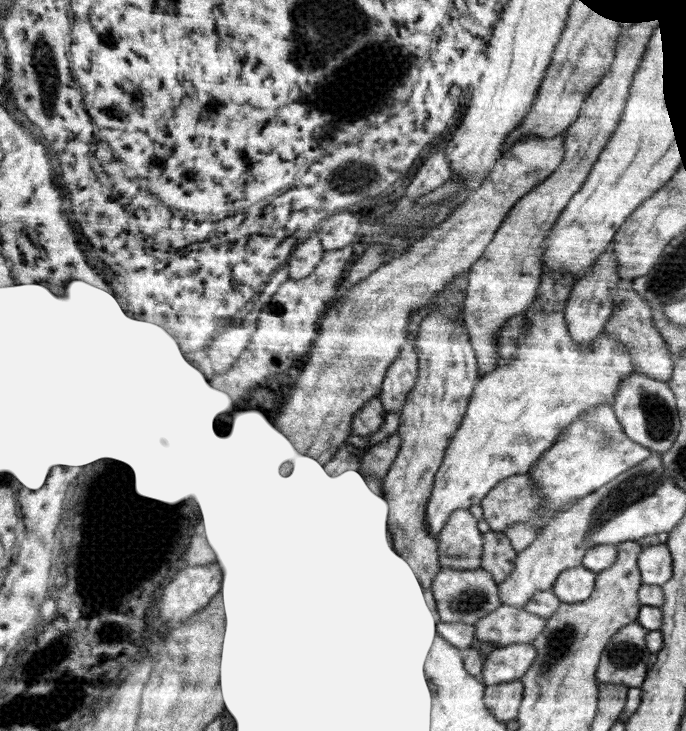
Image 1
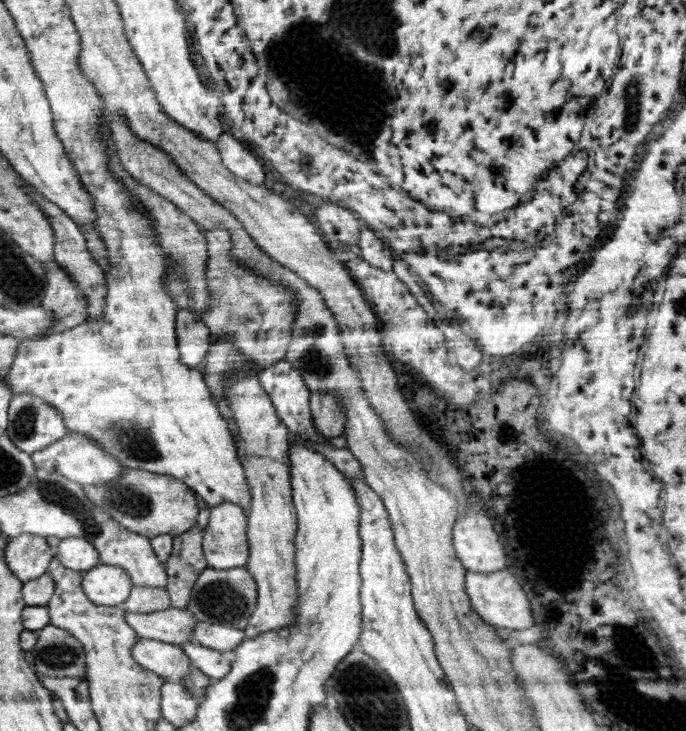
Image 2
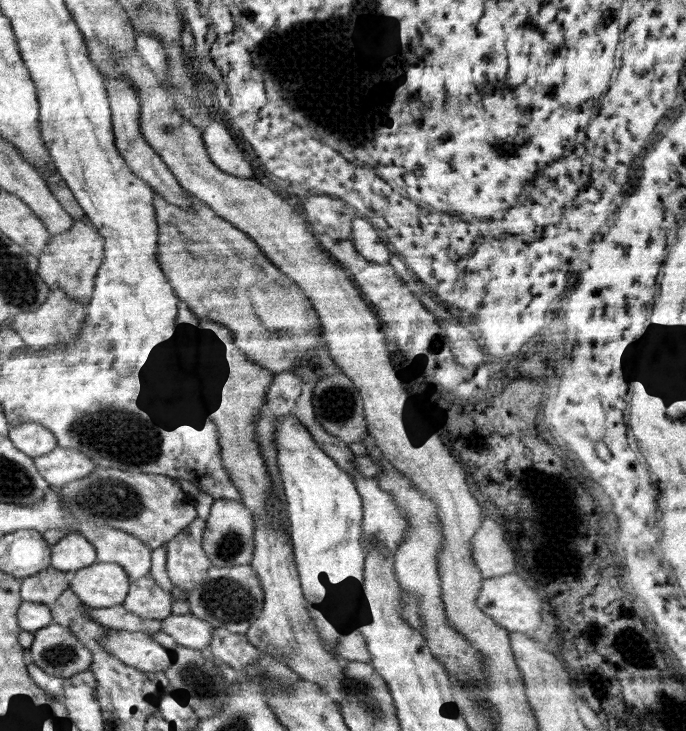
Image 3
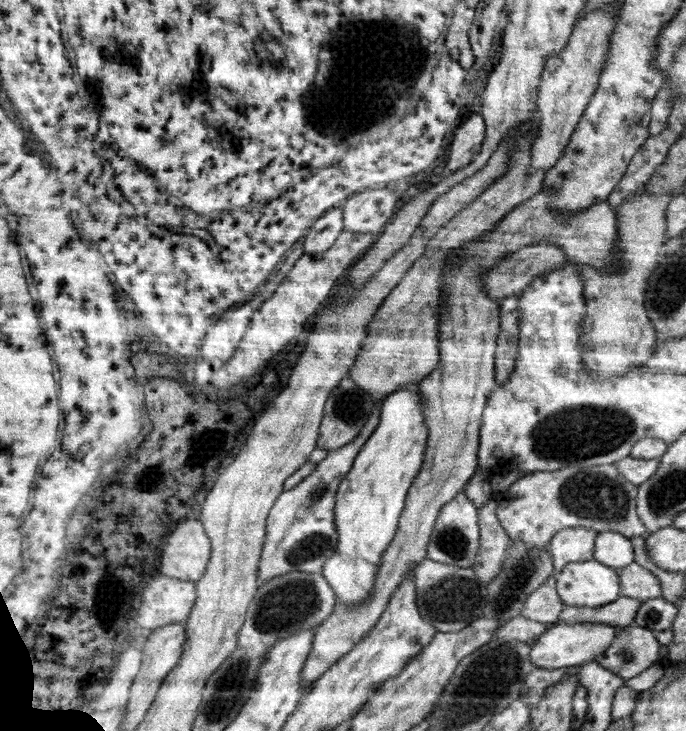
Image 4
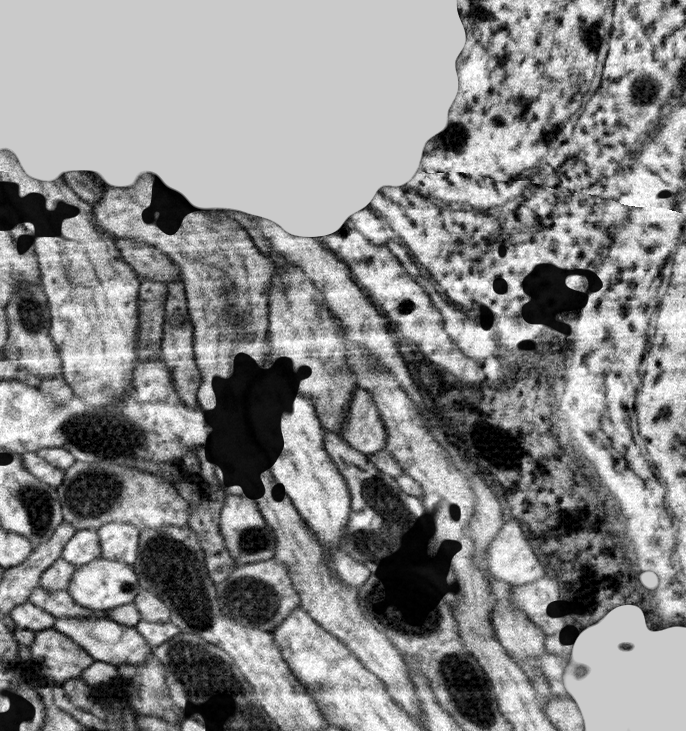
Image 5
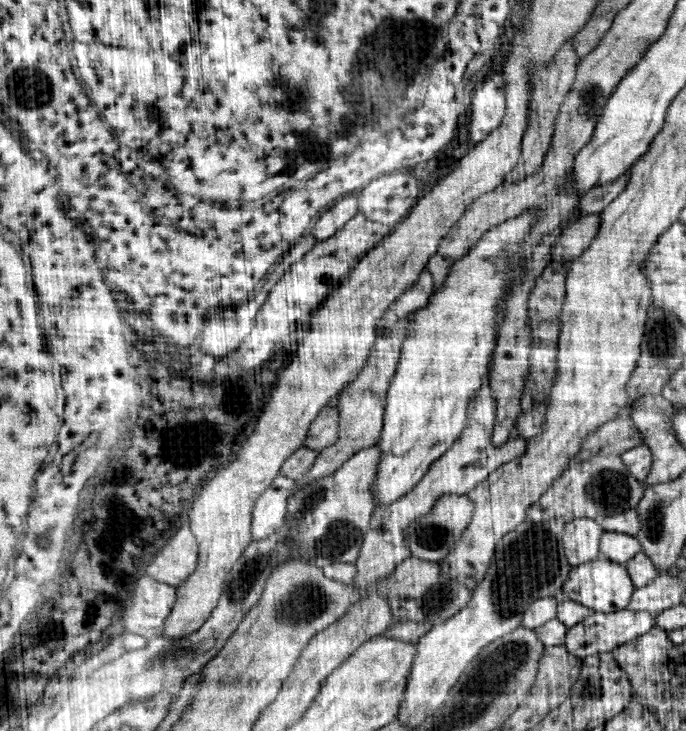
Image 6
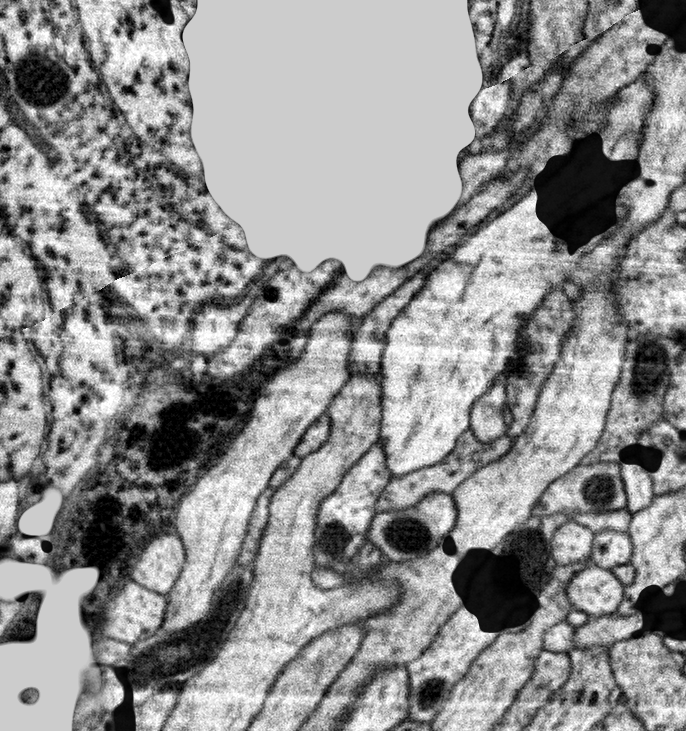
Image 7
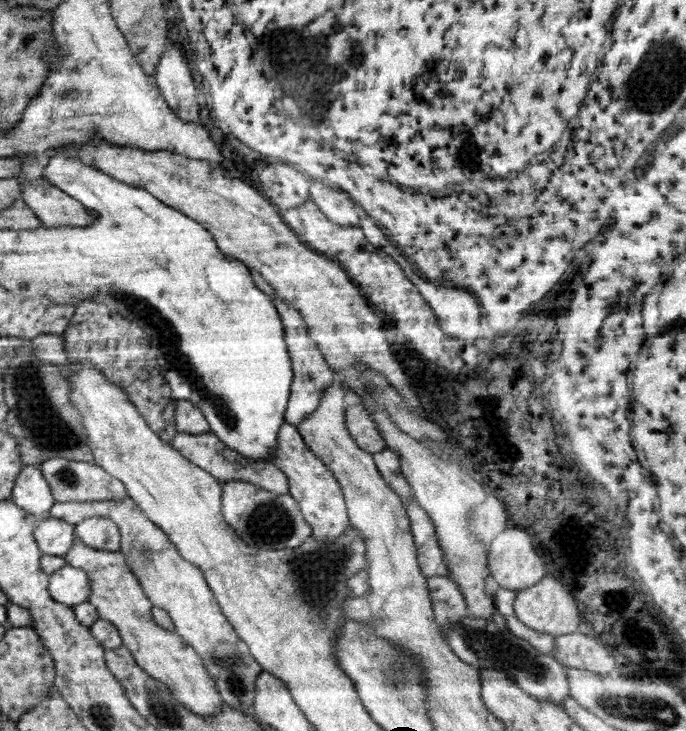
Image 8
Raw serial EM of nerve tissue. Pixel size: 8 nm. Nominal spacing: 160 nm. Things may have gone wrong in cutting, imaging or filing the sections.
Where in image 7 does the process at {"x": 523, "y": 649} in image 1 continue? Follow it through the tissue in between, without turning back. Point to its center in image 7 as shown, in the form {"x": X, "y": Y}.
{"x": 607, "y": 630}

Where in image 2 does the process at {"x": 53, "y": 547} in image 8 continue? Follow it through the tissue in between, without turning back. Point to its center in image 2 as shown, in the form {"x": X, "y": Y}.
{"x": 78, "y": 554}

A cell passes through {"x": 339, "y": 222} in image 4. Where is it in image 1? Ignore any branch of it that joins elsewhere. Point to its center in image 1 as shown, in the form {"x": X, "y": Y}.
{"x": 307, "y": 256}

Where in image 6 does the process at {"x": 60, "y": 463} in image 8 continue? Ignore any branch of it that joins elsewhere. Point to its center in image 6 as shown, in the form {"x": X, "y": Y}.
{"x": 600, "y": 485}

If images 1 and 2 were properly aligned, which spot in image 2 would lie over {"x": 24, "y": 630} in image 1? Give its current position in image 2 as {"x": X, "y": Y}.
{"x": 661, "y": 630}

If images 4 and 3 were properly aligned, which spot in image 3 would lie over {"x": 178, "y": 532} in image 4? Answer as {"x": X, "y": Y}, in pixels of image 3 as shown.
{"x": 507, "y": 532}

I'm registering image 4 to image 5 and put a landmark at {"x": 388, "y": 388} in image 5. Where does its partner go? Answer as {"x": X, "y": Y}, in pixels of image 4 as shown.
{"x": 308, "y": 387}

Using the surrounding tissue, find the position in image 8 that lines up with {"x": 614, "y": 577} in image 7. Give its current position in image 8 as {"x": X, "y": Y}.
{"x": 59, "y": 571}

